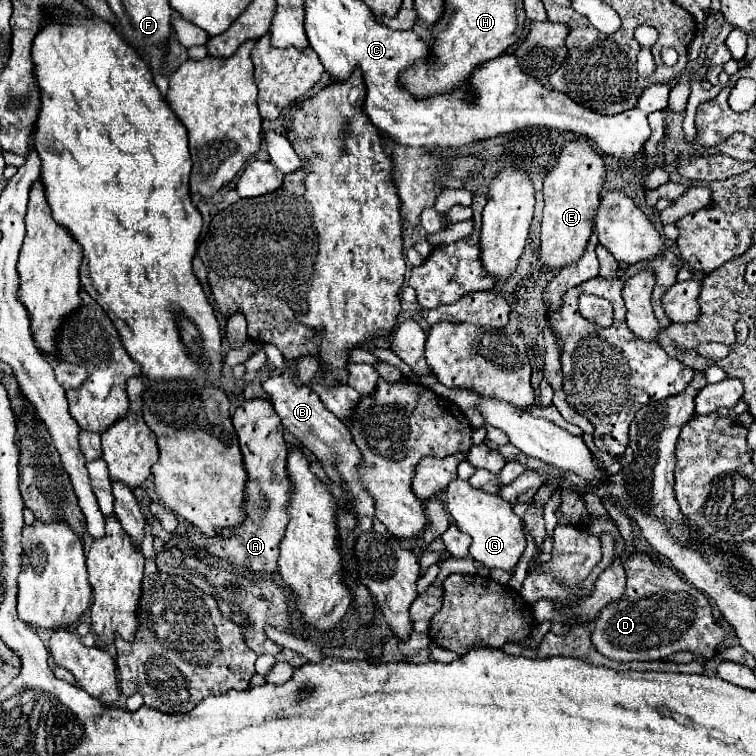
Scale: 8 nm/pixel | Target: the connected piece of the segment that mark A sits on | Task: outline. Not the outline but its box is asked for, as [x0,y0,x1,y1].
[190,398,290,572]

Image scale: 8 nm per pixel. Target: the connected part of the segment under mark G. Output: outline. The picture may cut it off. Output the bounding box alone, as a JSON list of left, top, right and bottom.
[444,478,526,570]

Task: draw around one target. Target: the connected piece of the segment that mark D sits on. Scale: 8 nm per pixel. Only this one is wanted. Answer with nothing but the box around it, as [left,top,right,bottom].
[592,552,724,662]

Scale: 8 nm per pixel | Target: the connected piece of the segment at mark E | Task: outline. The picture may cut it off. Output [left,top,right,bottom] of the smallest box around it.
[540,140,604,272]

